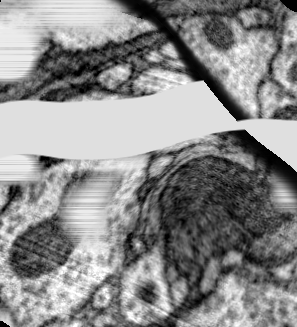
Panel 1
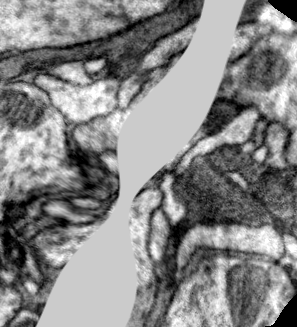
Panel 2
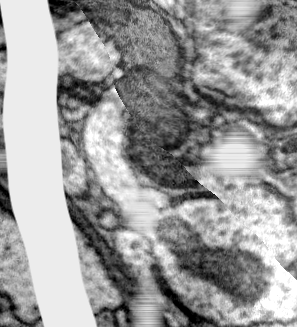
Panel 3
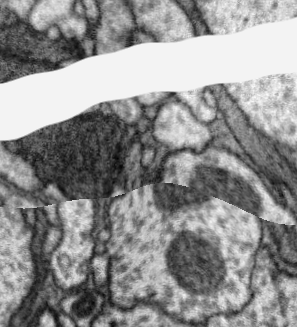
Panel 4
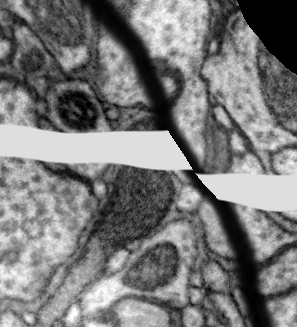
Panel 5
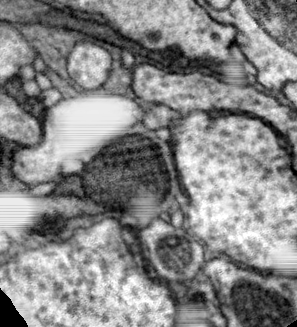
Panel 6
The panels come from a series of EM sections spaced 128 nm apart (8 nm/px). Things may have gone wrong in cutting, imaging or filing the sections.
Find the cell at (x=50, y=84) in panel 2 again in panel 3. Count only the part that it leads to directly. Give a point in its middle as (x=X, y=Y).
(x=102, y=140)

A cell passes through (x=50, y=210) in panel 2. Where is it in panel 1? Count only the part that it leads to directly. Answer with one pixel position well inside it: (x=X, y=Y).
(x=102, y=296)

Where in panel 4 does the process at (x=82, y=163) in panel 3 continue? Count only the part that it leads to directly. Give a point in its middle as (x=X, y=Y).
(x=158, y=15)

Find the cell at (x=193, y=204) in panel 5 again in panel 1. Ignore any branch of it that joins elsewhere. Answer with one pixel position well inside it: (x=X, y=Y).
(x=63, y=235)

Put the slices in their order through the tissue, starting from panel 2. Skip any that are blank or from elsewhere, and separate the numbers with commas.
2, 4, 1, 3, 6, 5

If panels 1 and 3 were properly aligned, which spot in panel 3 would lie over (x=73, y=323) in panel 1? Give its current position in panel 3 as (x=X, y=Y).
(x=290, y=189)

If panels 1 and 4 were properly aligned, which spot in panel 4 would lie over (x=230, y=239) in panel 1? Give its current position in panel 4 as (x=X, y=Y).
(x=72, y=193)

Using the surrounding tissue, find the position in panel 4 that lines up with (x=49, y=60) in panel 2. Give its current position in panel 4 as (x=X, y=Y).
(x=235, y=126)

